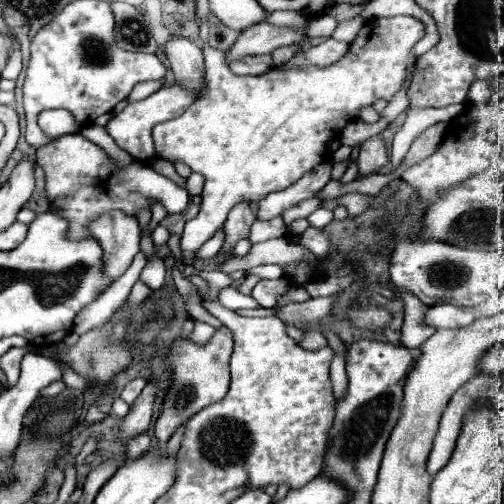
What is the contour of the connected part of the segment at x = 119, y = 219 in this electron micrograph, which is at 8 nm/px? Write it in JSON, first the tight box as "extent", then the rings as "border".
{"extent":[90,213,140,283],"border":[[[104,213],[98,217],[90,231],[104,249],[102,273],[112,283],[116,281],[132,263],[134,255],[140,251],[140,225],[136,219],[124,213]]]}

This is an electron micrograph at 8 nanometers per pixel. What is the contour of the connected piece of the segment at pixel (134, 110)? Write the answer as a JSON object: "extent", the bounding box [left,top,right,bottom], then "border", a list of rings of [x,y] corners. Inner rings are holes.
{"extent":[106,85,194,161],"border":[[[180,85],[162,87],[160,91],[152,93],[146,99],[128,103],[124,111],[120,111],[118,115],[114,115],[106,123],[106,131],[116,141],[116,145],[120,149],[128,151],[132,157],[136,157],[140,161],[150,161],[150,159],[156,157],[154,155],[154,143],[152,143],[152,129],[154,129],[154,125],[178,117],[180,113],[184,113],[184,109],[188,109],[188,105],[192,105],[192,101],[194,101],[194,95],[188,93],[186,89],[180,89]]]}

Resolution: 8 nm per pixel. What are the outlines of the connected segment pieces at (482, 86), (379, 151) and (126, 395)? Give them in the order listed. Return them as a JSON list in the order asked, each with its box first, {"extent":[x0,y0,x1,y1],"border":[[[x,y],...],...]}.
[{"extent":[466,81,492,103],"border":[[[474,81],[472,89],[468,91],[466,103],[486,103],[492,95],[492,85],[490,81]]]},{"extent":[358,137,388,177],"border":[[[372,137],[372,139],[362,143],[360,155],[358,155],[358,173],[362,177],[374,175],[386,163],[388,163],[388,155],[386,155],[384,141],[380,141],[378,137]]]},{"extent":[121,378,144,405],"border":[[[136,378],[130,381],[121,392],[121,399],[128,405],[132,405],[132,401],[136,401],[136,397],[140,395],[140,391],[144,389],[144,378]]]}]

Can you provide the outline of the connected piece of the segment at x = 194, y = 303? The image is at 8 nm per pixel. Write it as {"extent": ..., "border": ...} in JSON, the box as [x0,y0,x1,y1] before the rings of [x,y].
{"extent":[186,293,224,329],"border":[[[198,293],[190,299],[190,303],[186,305],[186,311],[193,319],[197,321],[206,321],[206,323],[210,323],[210,325],[212,325],[212,327],[216,327],[216,329],[222,329],[222,327],[224,327],[216,317],[208,315],[208,311],[200,305],[200,297],[198,297]]]}

